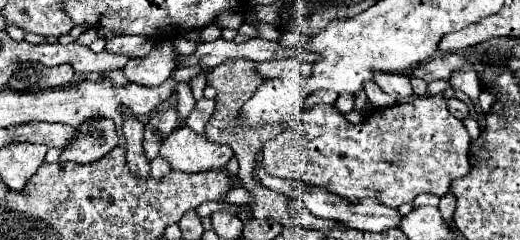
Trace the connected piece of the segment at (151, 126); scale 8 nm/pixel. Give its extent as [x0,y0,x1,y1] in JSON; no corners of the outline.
[144,106,180,160]

